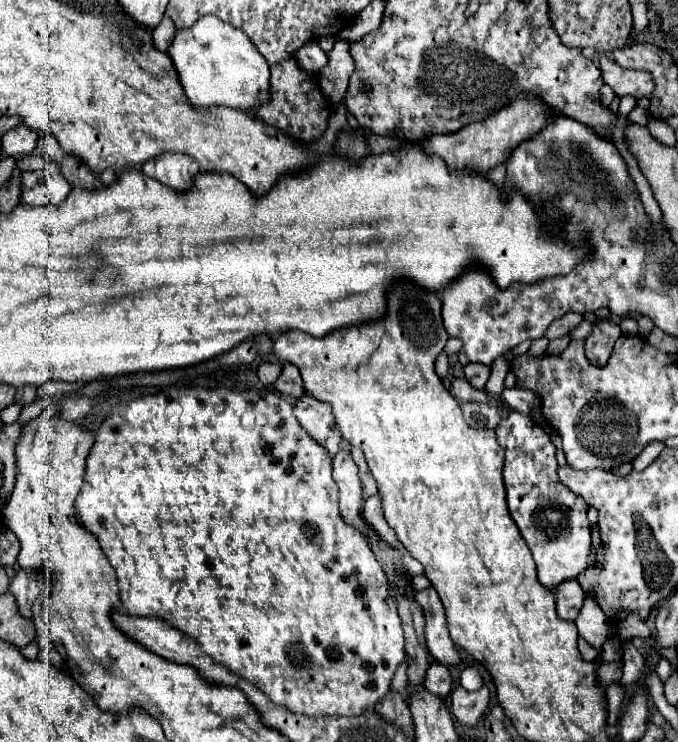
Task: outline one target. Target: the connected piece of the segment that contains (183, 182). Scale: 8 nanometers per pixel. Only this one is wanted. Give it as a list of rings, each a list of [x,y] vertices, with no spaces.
[[[163,152],[157,158],[145,162],[143,172],[161,184],[171,186],[173,190],[187,190],[199,172],[199,164],[189,154]]]

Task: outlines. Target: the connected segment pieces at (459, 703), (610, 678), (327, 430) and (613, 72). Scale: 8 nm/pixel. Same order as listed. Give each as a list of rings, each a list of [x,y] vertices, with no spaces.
[[[457,686],[451,694],[451,710],[461,724],[475,726],[487,712],[487,706],[489,706],[487,686],[481,686],[479,690],[473,690],[473,692]]]
[[[603,664],[603,666],[599,666],[597,676],[599,676],[599,682],[607,686],[621,678],[621,664]]]
[[[305,396],[295,404],[295,416],[303,428],[331,454],[335,456],[341,448],[341,432],[335,426],[335,416],[331,404],[317,398]]]
[[[601,54],[601,76],[607,86],[615,90],[615,94],[621,96],[633,96],[633,98],[651,98],[651,90],[655,84],[651,82],[651,76],[645,72],[635,72],[635,70],[625,70],[619,64],[615,64],[611,58]]]

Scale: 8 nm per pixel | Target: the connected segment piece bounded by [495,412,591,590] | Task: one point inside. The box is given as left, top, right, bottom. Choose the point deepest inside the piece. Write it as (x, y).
(553, 521)

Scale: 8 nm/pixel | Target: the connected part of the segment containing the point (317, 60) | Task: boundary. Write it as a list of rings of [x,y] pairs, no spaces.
[[[307,42],[307,46],[301,46],[295,52],[295,60],[303,70],[319,72],[327,64],[327,54],[319,48],[317,42]]]

